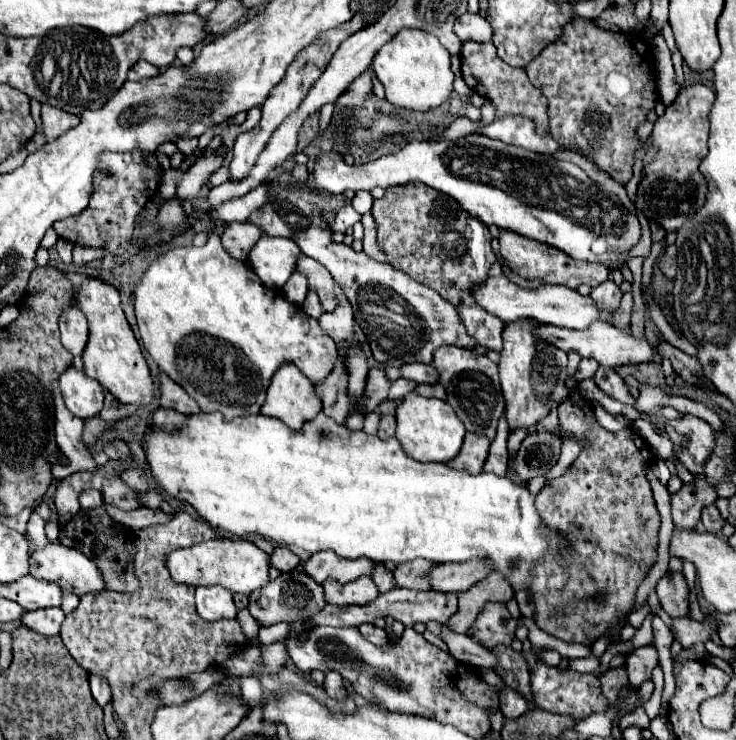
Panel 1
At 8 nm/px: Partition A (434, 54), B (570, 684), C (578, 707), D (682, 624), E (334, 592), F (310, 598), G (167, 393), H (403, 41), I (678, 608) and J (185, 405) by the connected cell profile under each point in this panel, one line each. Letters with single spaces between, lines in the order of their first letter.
A H
B C
D
E
F
G J
I

